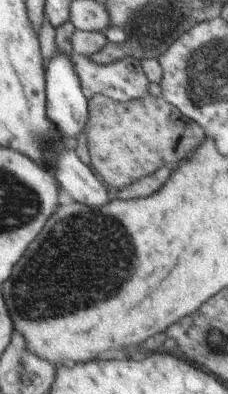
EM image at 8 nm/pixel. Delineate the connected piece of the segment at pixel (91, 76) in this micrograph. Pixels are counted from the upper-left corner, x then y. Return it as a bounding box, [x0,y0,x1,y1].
[70,52,150,101]

